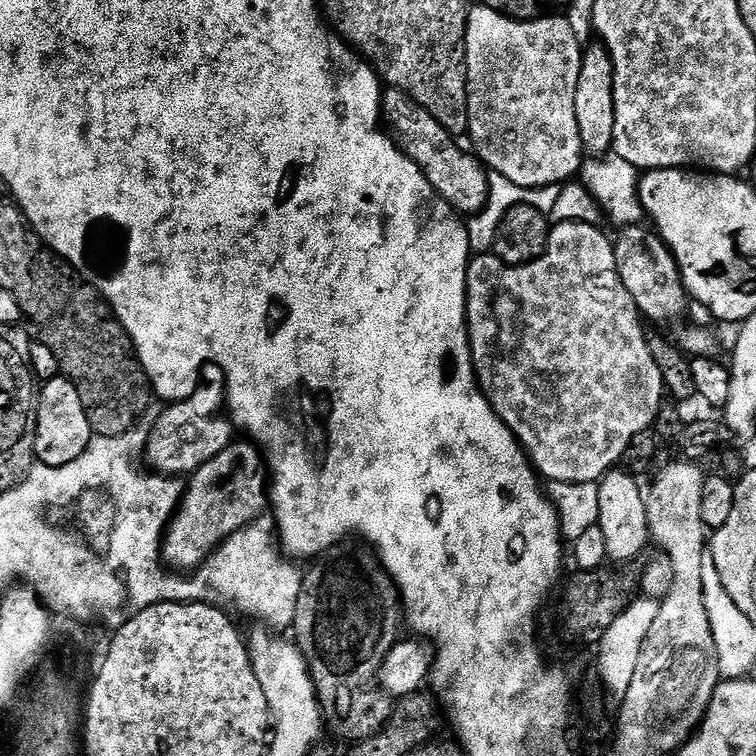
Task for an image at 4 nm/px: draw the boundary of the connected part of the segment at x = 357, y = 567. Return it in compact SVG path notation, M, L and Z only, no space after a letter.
M344 542L329 548L312 566L308 573L303 573L300 582L294 643L304 656L308 675L316 687L316 698L323 719L332 723L338 735L349 736L349 741L357 742L380 732L392 718L394 700L380 687L380 671L390 650L397 647L401 639L400 592L396 589L392 575L374 555L373 549L360 542Z

